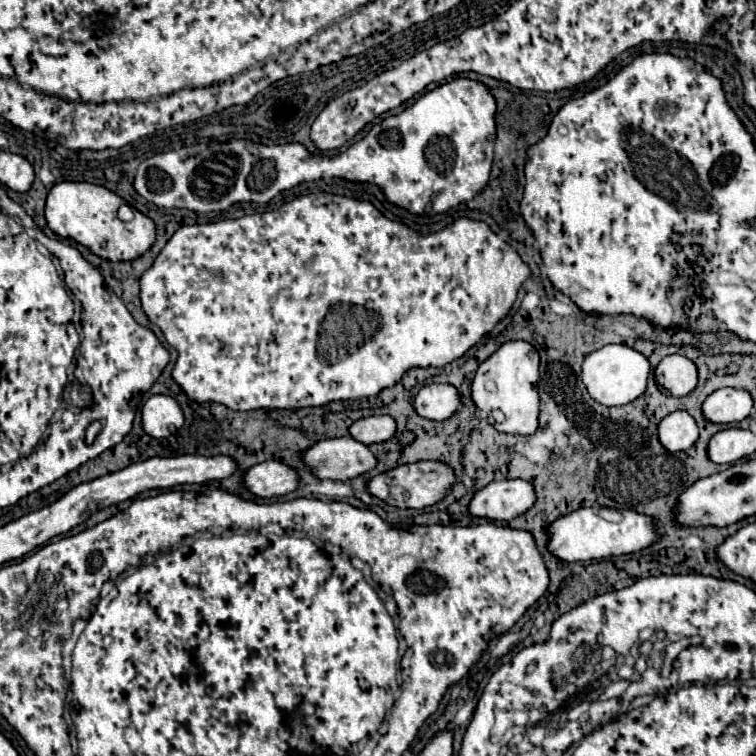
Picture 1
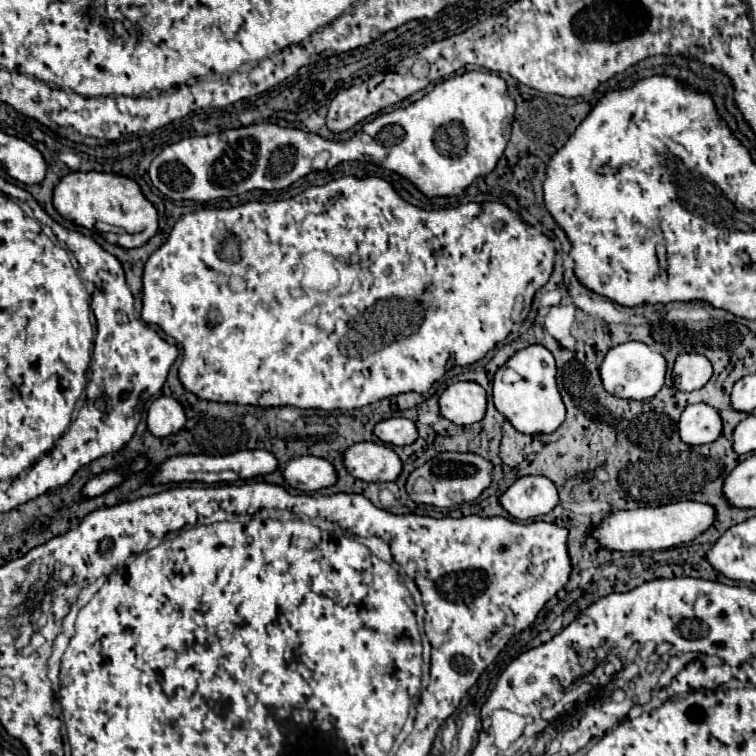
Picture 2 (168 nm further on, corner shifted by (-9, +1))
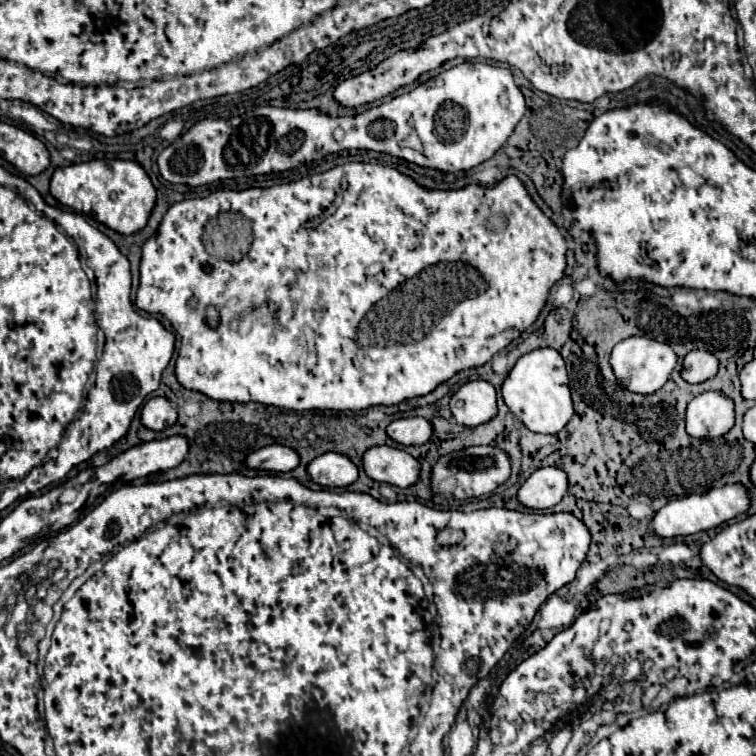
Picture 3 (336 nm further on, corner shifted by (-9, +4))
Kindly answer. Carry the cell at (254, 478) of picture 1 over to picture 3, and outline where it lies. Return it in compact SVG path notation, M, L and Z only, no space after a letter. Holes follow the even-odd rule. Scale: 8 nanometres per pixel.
M324 453L308 465L310 477L322 487L348 487L358 479L358 467L350 457L340 453Z

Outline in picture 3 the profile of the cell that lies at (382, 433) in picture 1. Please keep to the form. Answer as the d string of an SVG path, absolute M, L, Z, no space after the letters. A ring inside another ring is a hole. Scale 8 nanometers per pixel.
M424 417L398 419L388 425L388 437L402 445L422 445L432 437L432 423Z

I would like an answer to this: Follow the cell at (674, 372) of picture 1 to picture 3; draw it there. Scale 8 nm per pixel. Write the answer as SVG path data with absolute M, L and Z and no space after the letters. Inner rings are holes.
M694 349L684 357L684 369L682 377L688 383L702 383L718 373L718 357L704 349Z

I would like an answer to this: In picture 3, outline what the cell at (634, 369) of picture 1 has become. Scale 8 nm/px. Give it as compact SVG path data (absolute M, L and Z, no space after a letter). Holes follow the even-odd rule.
M628 337L620 341L610 357L610 365L618 377L618 383L624 389L630 389L634 393L644 393L644 395L658 391L670 379L676 363L678 357L668 343L660 343L648 337Z

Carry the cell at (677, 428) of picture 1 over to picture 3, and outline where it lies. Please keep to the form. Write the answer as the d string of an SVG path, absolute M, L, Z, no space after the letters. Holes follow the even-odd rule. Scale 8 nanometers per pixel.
M706 391L688 403L686 431L692 437L722 437L734 425L734 401L720 391Z

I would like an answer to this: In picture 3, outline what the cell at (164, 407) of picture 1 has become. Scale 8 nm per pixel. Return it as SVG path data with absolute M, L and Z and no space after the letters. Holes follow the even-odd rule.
M164 397L148 399L146 405L142 407L142 413L140 413L142 425L152 429L152 431L162 431L162 429L174 425L176 417L178 417L176 405Z

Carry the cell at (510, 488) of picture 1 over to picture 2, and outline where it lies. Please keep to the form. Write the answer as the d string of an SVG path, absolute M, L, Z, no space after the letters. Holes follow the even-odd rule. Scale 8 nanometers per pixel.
M522 476L500 496L500 506L516 520L544 516L556 504L558 492L544 476Z

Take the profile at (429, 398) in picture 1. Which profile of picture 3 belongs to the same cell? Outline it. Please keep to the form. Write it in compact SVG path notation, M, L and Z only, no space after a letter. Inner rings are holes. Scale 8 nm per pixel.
M470 381L458 389L450 401L454 419L460 425L476 427L496 417L496 389L488 381Z

